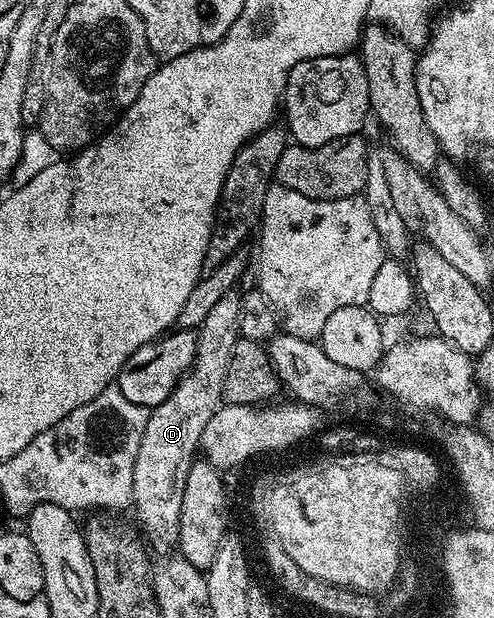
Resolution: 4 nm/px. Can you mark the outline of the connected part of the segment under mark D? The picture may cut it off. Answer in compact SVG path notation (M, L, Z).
M231 292L212 307L208 316L204 316L196 334L194 365L178 381L168 400L150 410L144 436L140 436L140 452L136 452L136 468L132 468L132 510L138 513L141 533L146 533L158 546L177 547L180 504L184 504L184 480L191 462L199 453L208 420L212 420L219 406L223 405L224 372L240 337L241 307L241 297Z

